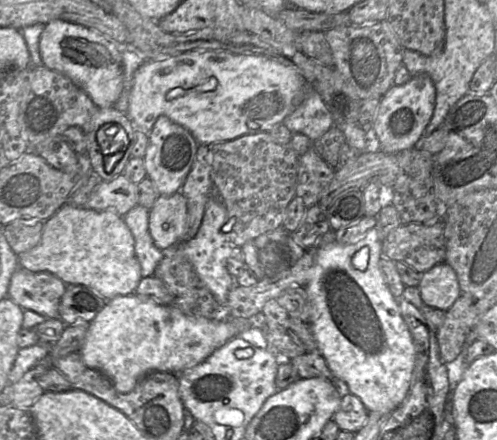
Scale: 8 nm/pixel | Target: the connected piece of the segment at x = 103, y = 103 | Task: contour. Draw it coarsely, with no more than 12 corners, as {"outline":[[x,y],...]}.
{"outline":[[57,19],[39,40],[44,66],[97,108],[122,91],[117,43]]}

